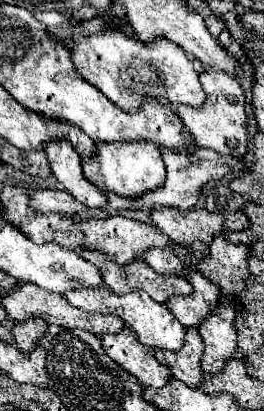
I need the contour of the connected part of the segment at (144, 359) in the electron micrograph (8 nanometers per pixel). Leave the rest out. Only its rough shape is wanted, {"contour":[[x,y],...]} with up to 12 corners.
{"contour":[[130,327],[102,335],[106,355],[144,387],[162,387],[168,367]]}

